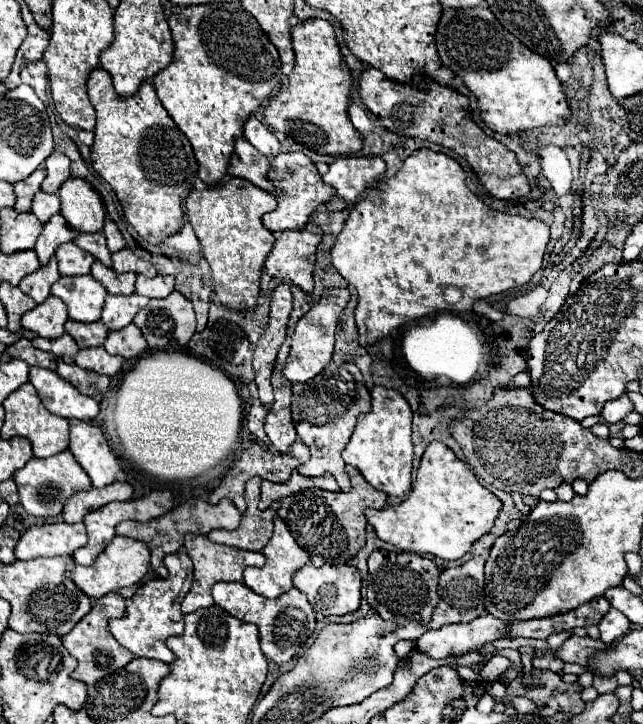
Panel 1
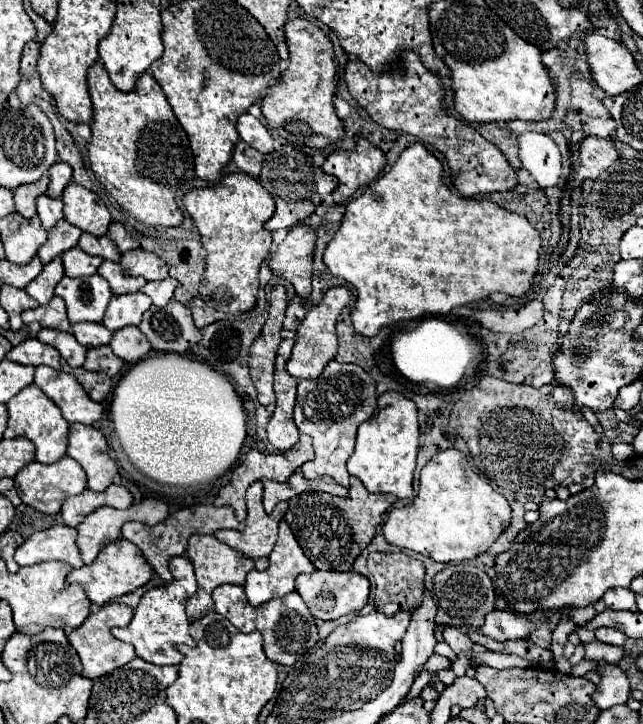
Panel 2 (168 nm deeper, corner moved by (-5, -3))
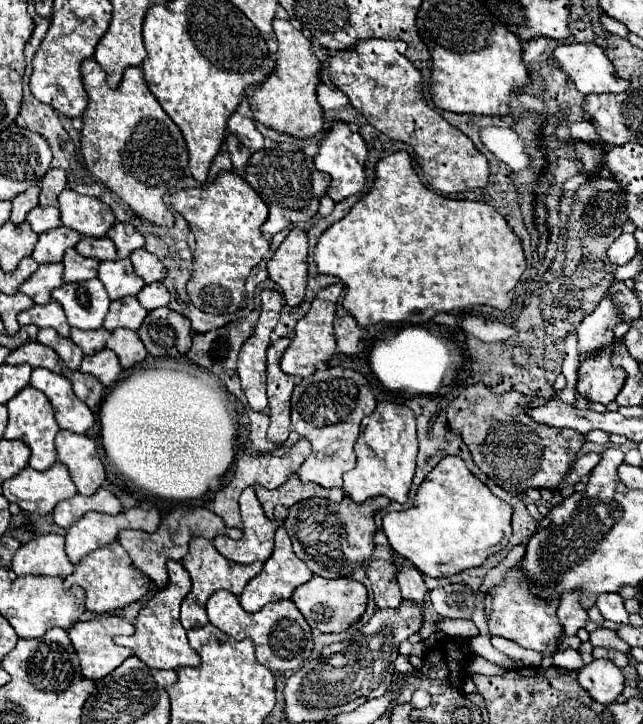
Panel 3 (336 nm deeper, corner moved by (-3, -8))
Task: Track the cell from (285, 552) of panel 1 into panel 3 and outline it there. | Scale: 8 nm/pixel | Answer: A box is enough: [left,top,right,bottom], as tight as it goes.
[240,526,314,612]

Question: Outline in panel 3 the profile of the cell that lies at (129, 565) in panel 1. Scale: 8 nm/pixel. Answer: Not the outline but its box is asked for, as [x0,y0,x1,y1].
[64,542,150,612]

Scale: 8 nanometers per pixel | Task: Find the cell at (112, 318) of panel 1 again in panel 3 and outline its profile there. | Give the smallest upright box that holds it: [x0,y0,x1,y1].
[104,296,148,330]

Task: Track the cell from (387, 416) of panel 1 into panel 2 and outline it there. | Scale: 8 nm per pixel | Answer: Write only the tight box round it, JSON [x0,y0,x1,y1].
[346,391,418,499]

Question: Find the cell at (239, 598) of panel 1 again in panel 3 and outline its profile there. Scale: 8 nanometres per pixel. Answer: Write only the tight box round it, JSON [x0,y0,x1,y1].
[206,590,312,672]

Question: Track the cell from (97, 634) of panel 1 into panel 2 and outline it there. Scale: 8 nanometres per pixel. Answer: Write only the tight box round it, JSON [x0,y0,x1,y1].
[68,603,136,679]

